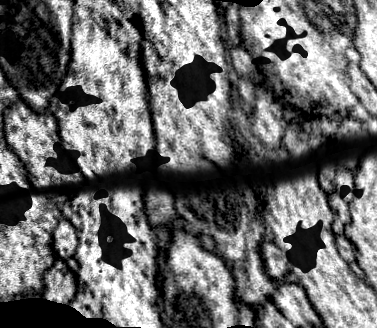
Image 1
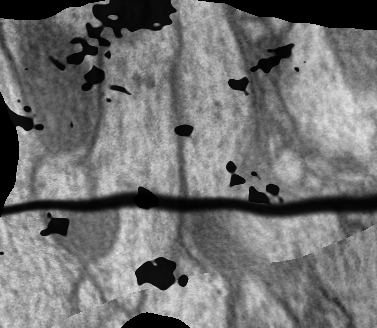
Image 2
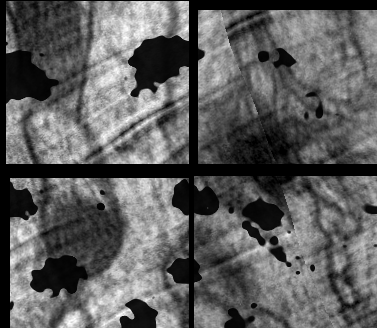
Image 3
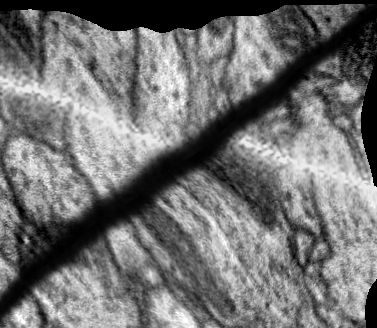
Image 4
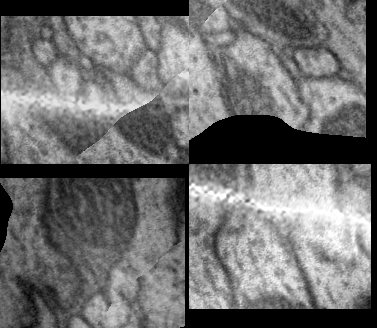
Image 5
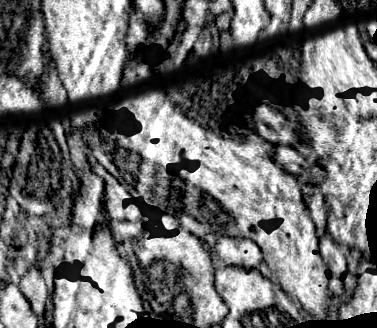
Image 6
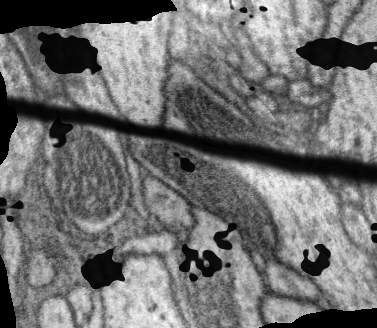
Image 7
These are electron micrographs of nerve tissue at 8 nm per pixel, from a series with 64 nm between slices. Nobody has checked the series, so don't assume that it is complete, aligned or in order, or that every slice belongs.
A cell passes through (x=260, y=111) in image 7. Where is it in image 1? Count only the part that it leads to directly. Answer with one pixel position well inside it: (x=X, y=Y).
(x=268, y=123)

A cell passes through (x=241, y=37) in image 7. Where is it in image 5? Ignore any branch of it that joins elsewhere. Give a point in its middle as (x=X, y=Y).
(x=63, y=41)

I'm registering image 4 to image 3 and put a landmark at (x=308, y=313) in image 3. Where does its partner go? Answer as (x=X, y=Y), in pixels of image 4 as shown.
(x=281, y=319)

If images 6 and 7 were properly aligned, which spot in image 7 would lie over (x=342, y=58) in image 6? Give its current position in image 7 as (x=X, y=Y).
(x=374, y=109)

